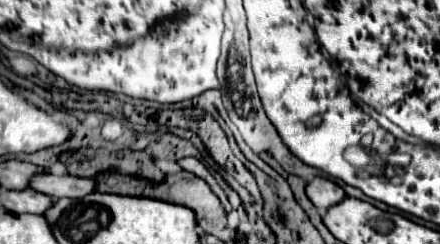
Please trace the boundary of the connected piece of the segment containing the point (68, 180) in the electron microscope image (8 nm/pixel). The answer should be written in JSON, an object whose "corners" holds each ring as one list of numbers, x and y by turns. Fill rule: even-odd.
{"corners":[[46,174,46,176,36,176,30,182,30,188,44,192,52,198,82,198,88,194,94,194,94,180,90,178,76,178,70,174]]}

